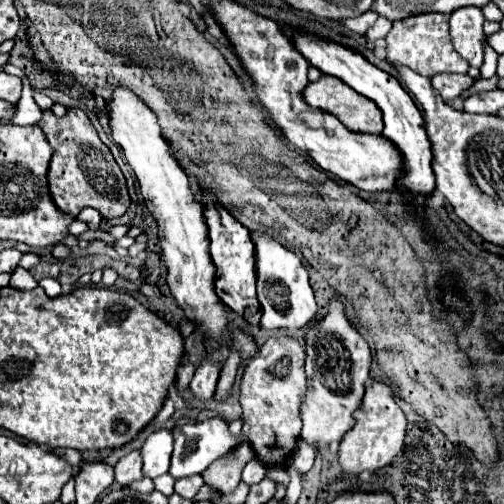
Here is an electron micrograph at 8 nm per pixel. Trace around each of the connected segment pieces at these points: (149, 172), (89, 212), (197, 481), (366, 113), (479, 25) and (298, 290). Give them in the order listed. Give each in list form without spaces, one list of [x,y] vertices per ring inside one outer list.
[[[117,87],[107,107],[111,137],[117,145],[123,147],[123,153],[141,183],[145,205],[159,225],[159,243],[163,247],[163,259],[169,269],[167,285],[179,307],[185,309],[185,315],[203,331],[203,335],[209,335],[213,343],[219,343],[219,339],[227,333],[227,309],[217,299],[213,287],[215,269],[209,255],[203,207],[193,199],[195,195],[189,187],[189,179],[179,167],[177,159],[171,155],[169,143],[161,135],[157,115],[127,87]]]
[[[91,207],[83,209],[81,215],[79,215],[77,219],[81,219],[83,223],[87,223],[87,227],[89,227],[91,231],[97,231],[97,229],[99,229],[99,223],[101,223],[101,215],[99,215],[99,211],[95,211],[95,209],[91,209]]]
[[[199,475],[185,477],[175,483],[175,491],[185,499],[193,499],[201,487],[203,487],[203,477],[199,477]]]
[[[321,75],[321,79],[315,83],[309,83],[301,91],[301,95],[309,107],[335,115],[349,131],[355,131],[355,133],[381,133],[383,131],[381,109],[371,99],[365,99],[363,95],[359,95],[357,91],[353,91],[349,85],[341,83],[339,79],[333,79],[329,75]]]
[[[463,7],[451,13],[451,39],[455,51],[469,61],[473,67],[481,67],[483,63],[483,47],[485,47],[485,33],[483,33],[483,13],[477,7]]]
[[[251,231],[255,245],[255,275],[257,275],[257,299],[261,303],[261,325],[265,329],[307,329],[317,313],[309,275],[297,253],[277,243],[271,235]]]

